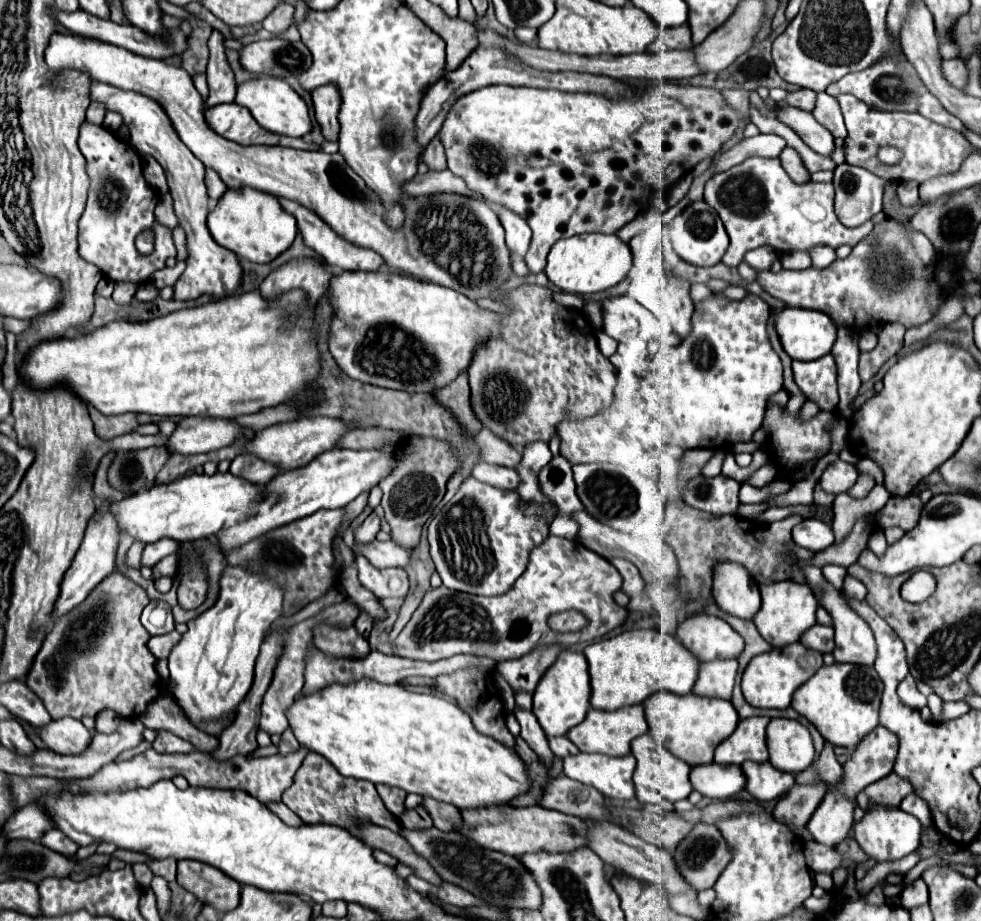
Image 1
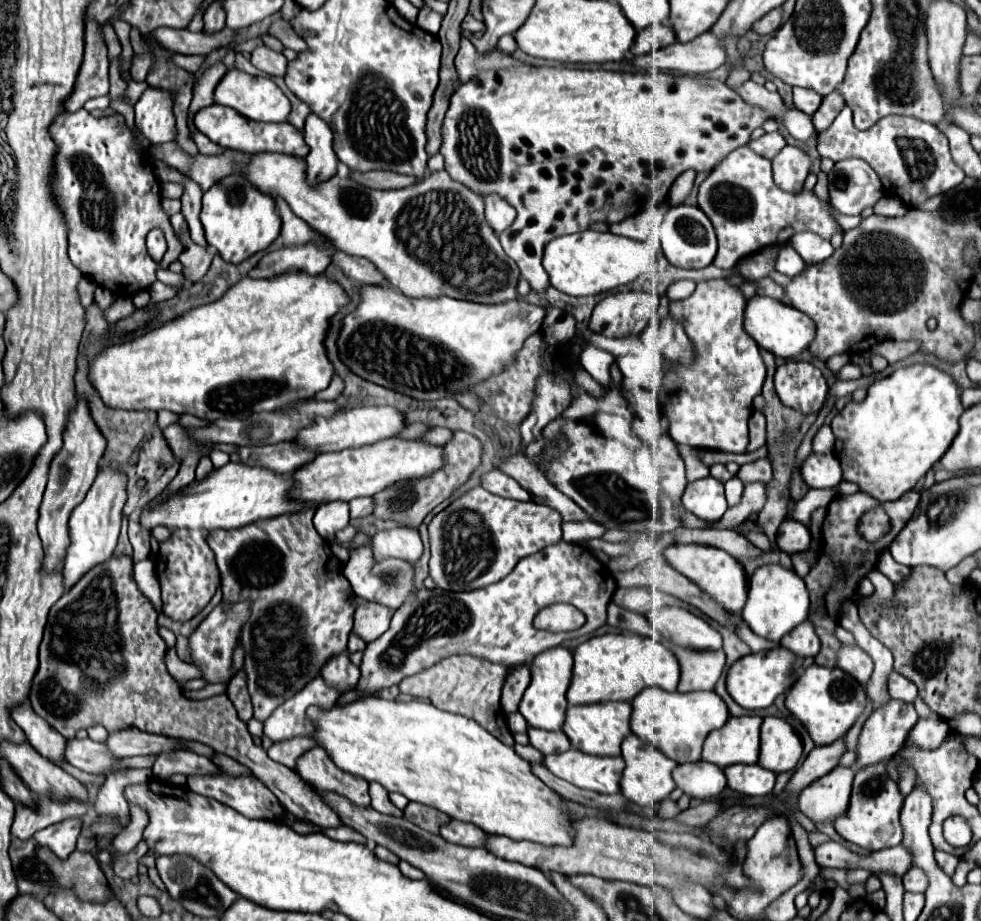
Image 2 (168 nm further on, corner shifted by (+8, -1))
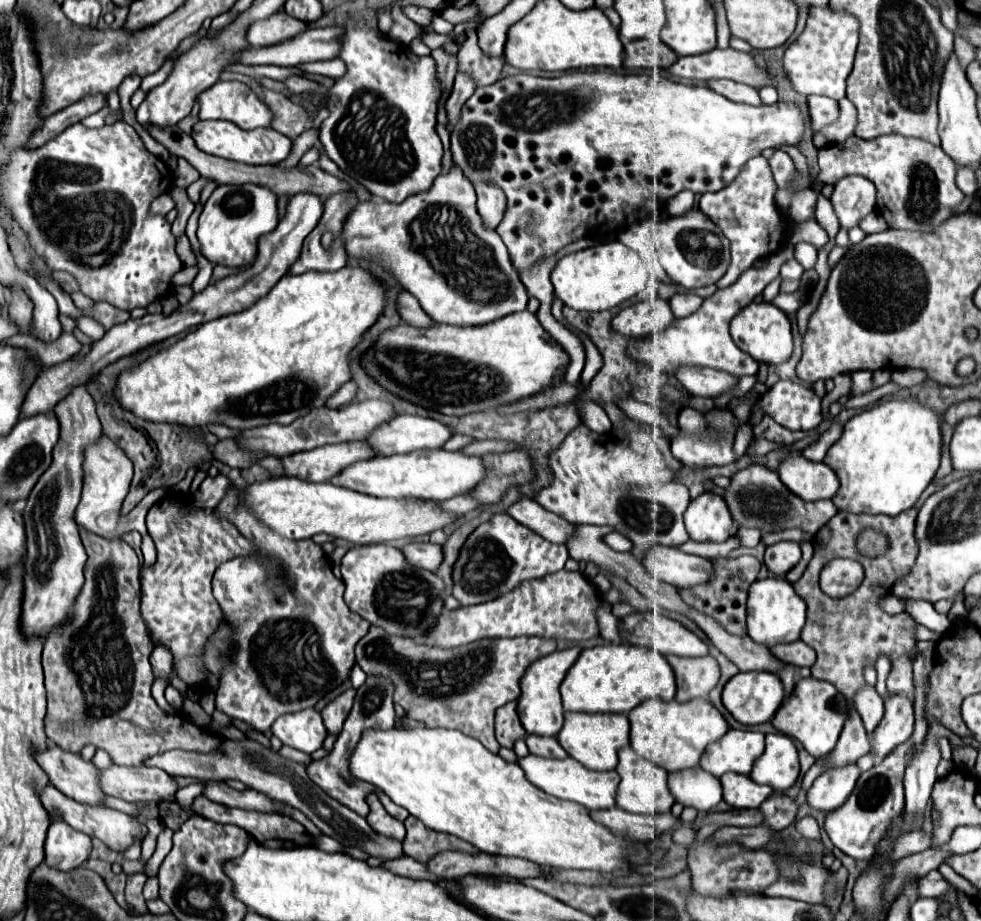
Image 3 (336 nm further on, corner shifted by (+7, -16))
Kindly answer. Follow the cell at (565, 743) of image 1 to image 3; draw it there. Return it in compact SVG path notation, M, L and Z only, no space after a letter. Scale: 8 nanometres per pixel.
M529 734L525 738L525 744L527 744L531 754L543 756L543 758L565 758L567 756L567 752L561 748L561 744L557 742L555 736L535 736L535 734Z

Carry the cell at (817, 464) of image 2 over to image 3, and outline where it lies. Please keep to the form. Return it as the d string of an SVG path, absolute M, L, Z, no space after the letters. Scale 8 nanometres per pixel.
M787 456L779 462L777 474L781 482L803 500L831 498L837 488L835 472L823 462L811 462L803 456Z

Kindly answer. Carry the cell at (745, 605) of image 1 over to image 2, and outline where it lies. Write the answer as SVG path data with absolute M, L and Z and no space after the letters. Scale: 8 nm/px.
M690 543L690 545L670 545L664 551L668 563L684 573L690 581L694 581L700 589L704 589L704 593L708 593L720 607L724 607L728 613L740 613L744 603L746 603L746 593L748 593L748 577L744 567L726 551L712 547L712 545L698 545L698 543Z

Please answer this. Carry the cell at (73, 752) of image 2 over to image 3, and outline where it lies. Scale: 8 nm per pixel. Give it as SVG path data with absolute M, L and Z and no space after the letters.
M111 766L101 770L101 788L107 796L127 802L175 802L179 790L173 776L161 768Z

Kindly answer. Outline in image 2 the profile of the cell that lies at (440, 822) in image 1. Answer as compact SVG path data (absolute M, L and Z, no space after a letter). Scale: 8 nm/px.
M450 819L448 823L444 823L440 827L440 835L446 841L452 841L456 845L472 845L472 847L482 847L486 837L486 833L480 827L472 823L462 823L456 819Z

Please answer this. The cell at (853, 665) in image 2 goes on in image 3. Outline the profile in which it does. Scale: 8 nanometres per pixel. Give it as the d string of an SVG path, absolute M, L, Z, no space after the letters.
M867 686L861 692L857 692L853 702L855 702L855 708L861 714L865 730L867 730L867 734L871 738L875 728L877 728L877 724L883 718L883 698L875 692L873 686Z

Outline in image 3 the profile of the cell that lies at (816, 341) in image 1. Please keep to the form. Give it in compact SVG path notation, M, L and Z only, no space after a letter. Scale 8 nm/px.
M751 302L745 306L733 320L731 320L731 338L735 344L751 354L757 362L767 364L781 364L793 352L793 336L791 336L791 322L783 310L773 306L771 302Z

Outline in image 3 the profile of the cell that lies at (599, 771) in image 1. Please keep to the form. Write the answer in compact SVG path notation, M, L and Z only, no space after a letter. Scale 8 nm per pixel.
M525 756L523 760L519 760L519 766L525 770L527 780L541 788L543 792L561 798L561 800L573 800L583 804L589 810L603 810L603 808L613 808L615 806L615 792L617 792L617 784L619 784L619 774L615 770L609 772L595 772L595 770L587 770L583 764L579 764L573 758L541 758L541 756Z

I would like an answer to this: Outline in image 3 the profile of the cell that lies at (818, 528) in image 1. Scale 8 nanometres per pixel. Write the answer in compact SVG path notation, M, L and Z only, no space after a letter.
M777 542L765 550L765 566L777 576L785 576L801 560L799 542Z

